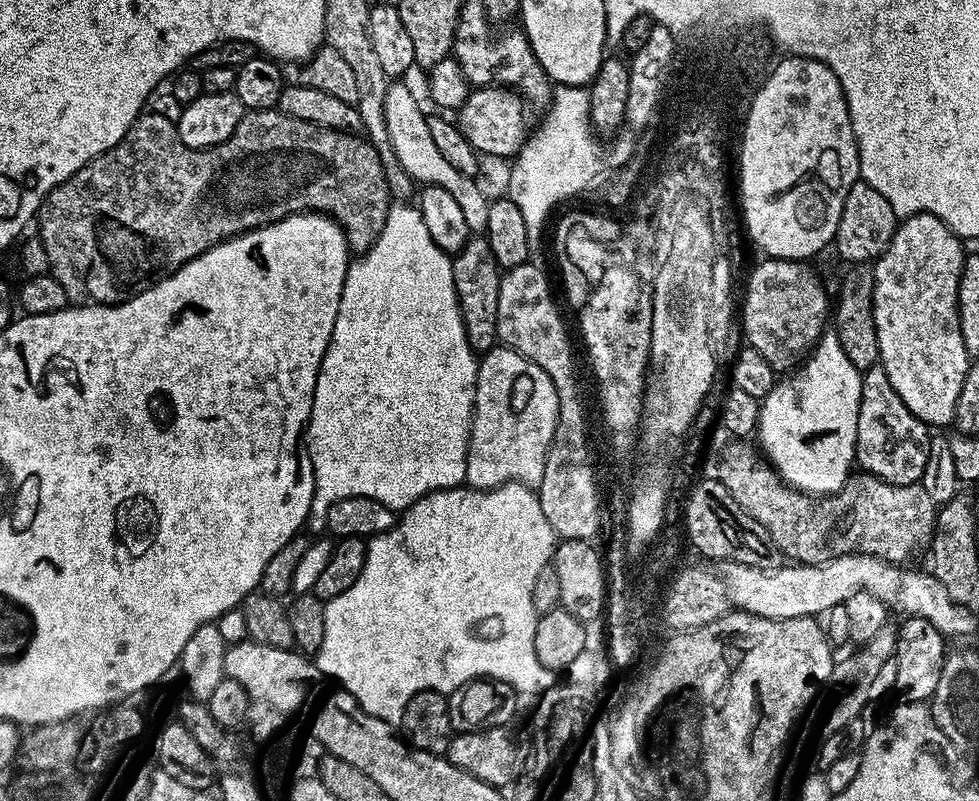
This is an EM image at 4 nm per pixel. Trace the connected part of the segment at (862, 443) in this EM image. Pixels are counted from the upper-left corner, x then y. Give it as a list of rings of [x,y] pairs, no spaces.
[[[880,363],[867,368],[860,381],[862,398],[858,406],[855,459],[859,471],[898,486],[921,483],[930,447],[929,425],[910,414],[906,402],[898,398],[898,390],[890,386],[890,378],[886,378],[886,370]]]

